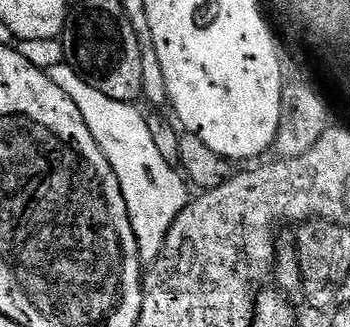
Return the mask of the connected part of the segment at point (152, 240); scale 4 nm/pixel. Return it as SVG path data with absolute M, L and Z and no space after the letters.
M66 62L55 65L47 74L59 89L63 89L63 93L67 93L67 97L71 97L71 101L75 101L75 109L83 113L83 121L87 121L91 137L95 137L99 149L103 149L123 189L123 201L127 201L127 213L131 217L131 229L135 233L141 262L145 265L154 263L175 217L179 217L191 199L190 188L182 172L163 161L151 137L146 116L140 115L134 104L115 101L99 93L99 89L87 85L81 74Z

